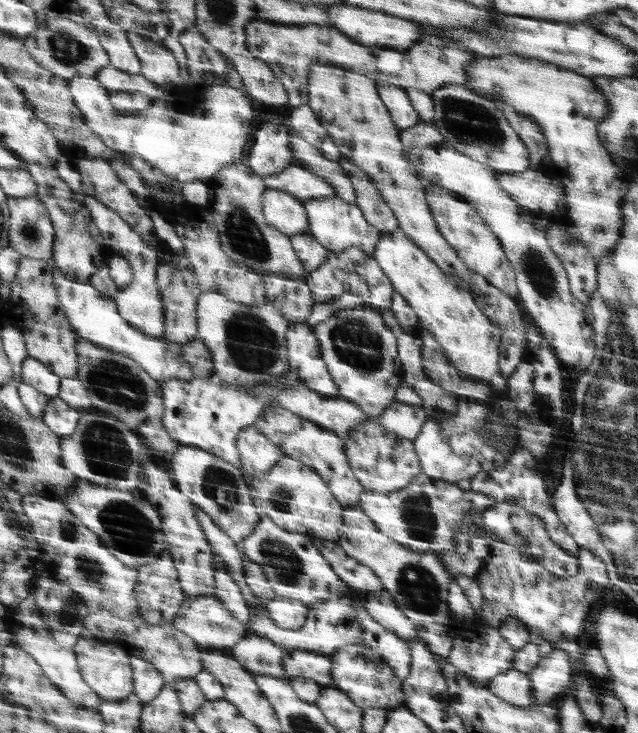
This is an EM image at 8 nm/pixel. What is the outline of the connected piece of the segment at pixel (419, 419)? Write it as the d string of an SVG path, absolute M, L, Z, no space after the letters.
M396 401L392 406L385 408L383 413L376 417L376 420L383 425L384 431L393 432L396 436L411 439L414 442L420 429L426 422L427 415L424 408L420 405L410 406L409 404Z

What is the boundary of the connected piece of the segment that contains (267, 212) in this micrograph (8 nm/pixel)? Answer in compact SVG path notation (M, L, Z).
M268 189L262 194L261 208L267 223L282 234L291 236L308 233L309 214L302 200L279 189Z

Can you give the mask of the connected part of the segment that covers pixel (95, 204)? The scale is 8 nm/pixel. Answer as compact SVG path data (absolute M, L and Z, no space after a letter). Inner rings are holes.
M86 196L86 206L92 214L92 218L99 227L104 243L109 245L110 254L125 257L130 264L136 268L134 280L127 287L117 290L113 300L118 305L120 316L126 318L136 330L151 336L152 338L163 338L165 333L164 312L162 312L162 301L157 285L157 266L159 250L150 246L140 234L136 233L131 225L127 224L114 209L108 208L103 202L95 200L92 196Z

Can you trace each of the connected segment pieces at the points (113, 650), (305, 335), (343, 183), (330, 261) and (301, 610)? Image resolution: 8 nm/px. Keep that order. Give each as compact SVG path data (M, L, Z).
M84 632L84 640L74 648L76 656L80 656L80 668L84 668L84 680L88 686L103 699L120 701L133 695L132 667L130 667L130 654L127 650L110 642L106 644L100 636Z
M291 322L286 339L290 372L310 390L336 397L339 394L339 385L328 372L314 328L306 323Z
M292 134L290 140L292 140L293 153L298 156L298 158L294 156L294 160L304 162L310 173L316 172L320 177L328 178L328 181L335 186L336 193L339 193L339 198L348 204L355 205L355 188L351 184L350 178L346 176L347 173L340 168L340 165L328 160L316 146L308 144L308 141L300 138L298 134L296 136Z
M348 247L340 253L328 254L327 262L316 268L315 271L307 273L304 279L312 291L312 298L315 303L331 303L339 295L354 293L367 302L366 306L385 309L389 307L394 294L392 283L382 272L374 257L355 247Z
M276 598L265 603L272 620L280 628L298 630L304 623L309 606L299 600Z

